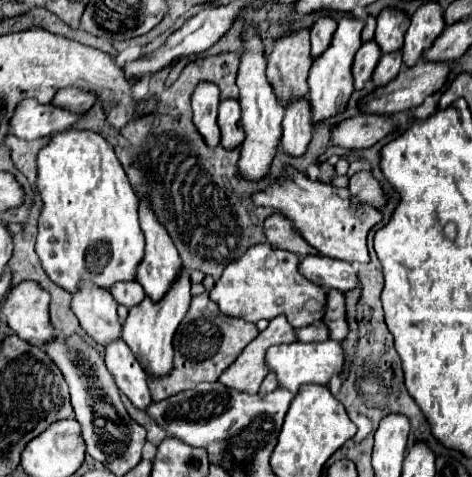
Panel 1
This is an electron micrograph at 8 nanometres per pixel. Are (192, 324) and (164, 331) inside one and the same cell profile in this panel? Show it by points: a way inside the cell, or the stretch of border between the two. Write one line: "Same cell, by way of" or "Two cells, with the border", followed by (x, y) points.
Two cells, with the border (147, 374), (163, 376), (172, 369), (174, 334), (180, 322), (188, 313), (193, 297)

